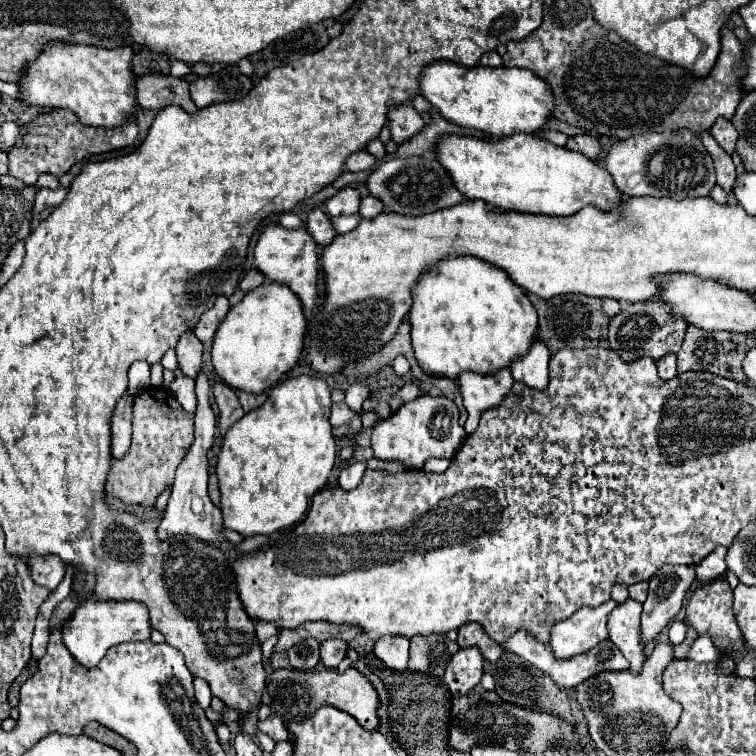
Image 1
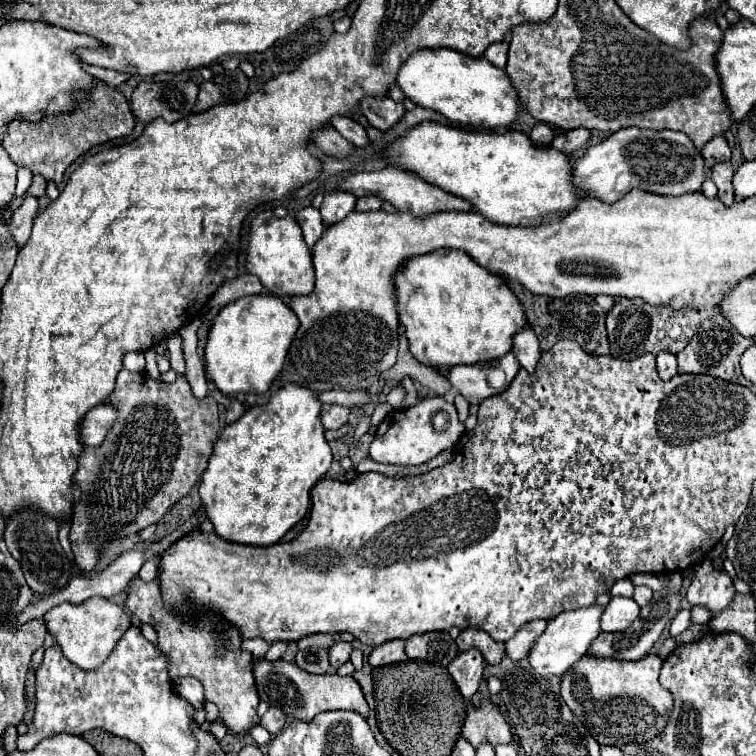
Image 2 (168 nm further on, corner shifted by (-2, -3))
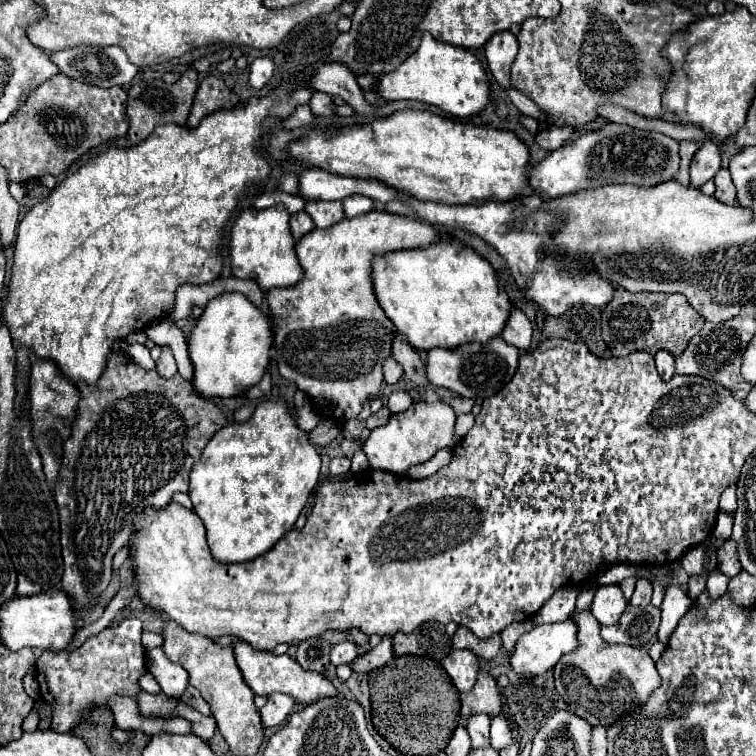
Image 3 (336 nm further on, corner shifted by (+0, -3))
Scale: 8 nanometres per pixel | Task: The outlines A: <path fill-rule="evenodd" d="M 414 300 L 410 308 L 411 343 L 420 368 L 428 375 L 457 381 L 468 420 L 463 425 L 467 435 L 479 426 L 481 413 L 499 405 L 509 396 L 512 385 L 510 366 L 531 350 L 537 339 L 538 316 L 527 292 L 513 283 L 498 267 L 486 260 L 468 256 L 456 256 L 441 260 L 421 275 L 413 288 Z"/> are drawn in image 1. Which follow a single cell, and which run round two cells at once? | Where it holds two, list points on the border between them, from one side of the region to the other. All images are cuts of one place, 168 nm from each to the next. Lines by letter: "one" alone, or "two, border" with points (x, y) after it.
A: two, border (509, 369), (504, 368), (485, 375), (467, 370), (463, 371), (456, 378), (457, 380)

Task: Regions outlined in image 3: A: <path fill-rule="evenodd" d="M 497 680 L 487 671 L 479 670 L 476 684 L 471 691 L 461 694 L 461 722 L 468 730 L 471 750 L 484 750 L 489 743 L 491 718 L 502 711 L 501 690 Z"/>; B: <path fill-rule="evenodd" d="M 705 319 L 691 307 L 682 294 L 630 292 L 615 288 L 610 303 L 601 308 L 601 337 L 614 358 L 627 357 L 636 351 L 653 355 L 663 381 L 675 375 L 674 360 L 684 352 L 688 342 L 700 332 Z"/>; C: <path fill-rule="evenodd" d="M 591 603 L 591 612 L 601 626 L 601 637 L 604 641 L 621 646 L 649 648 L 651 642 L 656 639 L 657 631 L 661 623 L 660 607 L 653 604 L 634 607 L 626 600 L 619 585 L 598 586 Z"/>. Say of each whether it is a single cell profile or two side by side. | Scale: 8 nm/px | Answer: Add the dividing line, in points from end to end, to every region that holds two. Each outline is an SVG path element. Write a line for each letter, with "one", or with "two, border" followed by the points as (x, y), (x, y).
A: two, border (490, 718), (484, 713), (477, 713), (465, 725)
B: two, border (655, 355), (658, 350), (663, 348), (675, 357)
C: two, border (628, 603), (614, 623), (601, 626)

